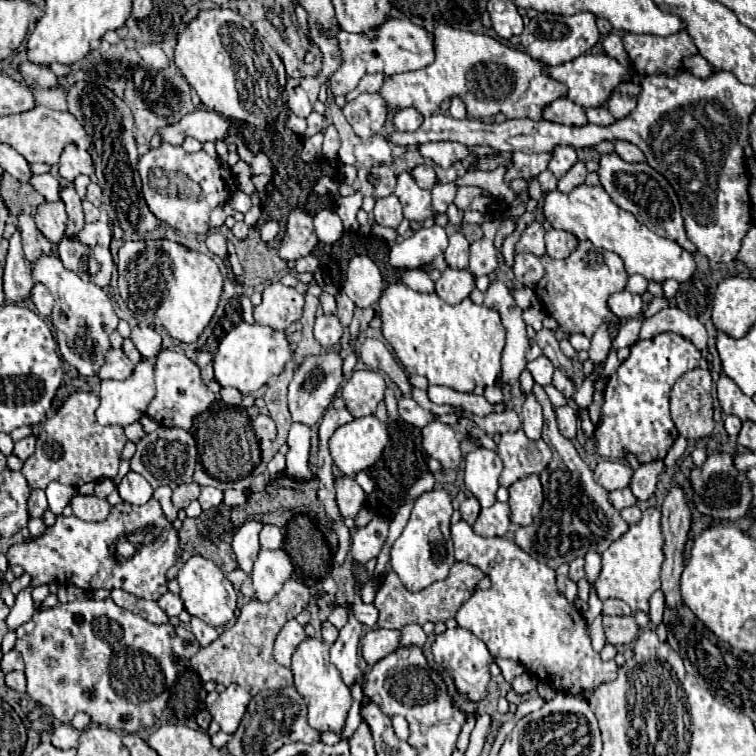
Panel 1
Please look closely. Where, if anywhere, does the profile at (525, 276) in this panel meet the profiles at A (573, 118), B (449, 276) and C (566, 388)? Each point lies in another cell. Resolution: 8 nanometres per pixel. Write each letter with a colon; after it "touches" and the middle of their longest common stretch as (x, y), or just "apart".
A: apart
B: apart
C: apart

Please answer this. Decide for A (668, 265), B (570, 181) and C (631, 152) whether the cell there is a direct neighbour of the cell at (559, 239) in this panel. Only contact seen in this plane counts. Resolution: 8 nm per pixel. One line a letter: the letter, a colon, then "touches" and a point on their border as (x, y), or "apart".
A: touches (567, 231)
B: apart
C: apart

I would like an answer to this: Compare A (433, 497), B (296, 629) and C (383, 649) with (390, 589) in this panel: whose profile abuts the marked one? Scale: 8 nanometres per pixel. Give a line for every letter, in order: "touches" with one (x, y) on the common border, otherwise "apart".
A: touches (423, 587)
B: apart
C: touches (387, 628)

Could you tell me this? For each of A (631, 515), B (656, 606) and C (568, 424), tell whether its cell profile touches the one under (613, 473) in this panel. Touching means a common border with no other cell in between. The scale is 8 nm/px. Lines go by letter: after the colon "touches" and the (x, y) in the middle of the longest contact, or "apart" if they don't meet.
A: apart
B: apart
C: apart

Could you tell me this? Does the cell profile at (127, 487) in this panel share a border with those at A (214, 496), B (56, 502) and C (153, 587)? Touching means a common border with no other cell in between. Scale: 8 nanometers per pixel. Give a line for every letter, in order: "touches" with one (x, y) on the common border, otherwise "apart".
A: apart
B: apart
C: touches (136, 504)

